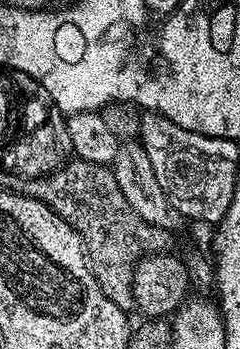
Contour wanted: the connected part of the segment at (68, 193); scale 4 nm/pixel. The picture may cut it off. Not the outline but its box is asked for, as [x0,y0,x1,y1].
[25,160,173,312]

